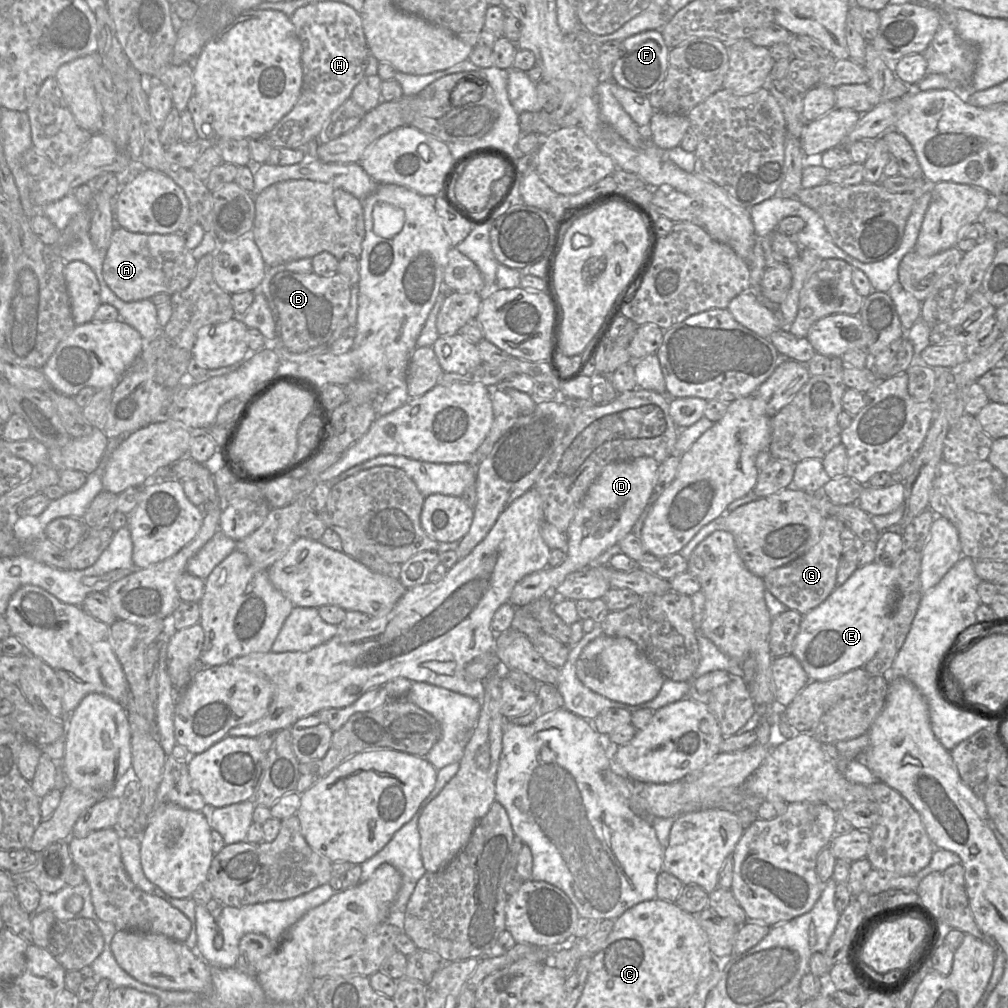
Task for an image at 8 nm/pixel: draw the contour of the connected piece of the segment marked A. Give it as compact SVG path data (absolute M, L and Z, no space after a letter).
M115 228L103 263L103 278L125 302L149 299L158 293L172 295L187 288L195 276L197 260L191 251L179 234L143 234Z

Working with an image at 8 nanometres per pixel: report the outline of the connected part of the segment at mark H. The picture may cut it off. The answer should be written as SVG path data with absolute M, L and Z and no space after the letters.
M312 3L297 9L290 19L302 46L301 92L292 110L266 137L273 148L298 149L317 139L332 113L351 97L354 87L366 76L367 57L371 53L361 15L345 3Z

